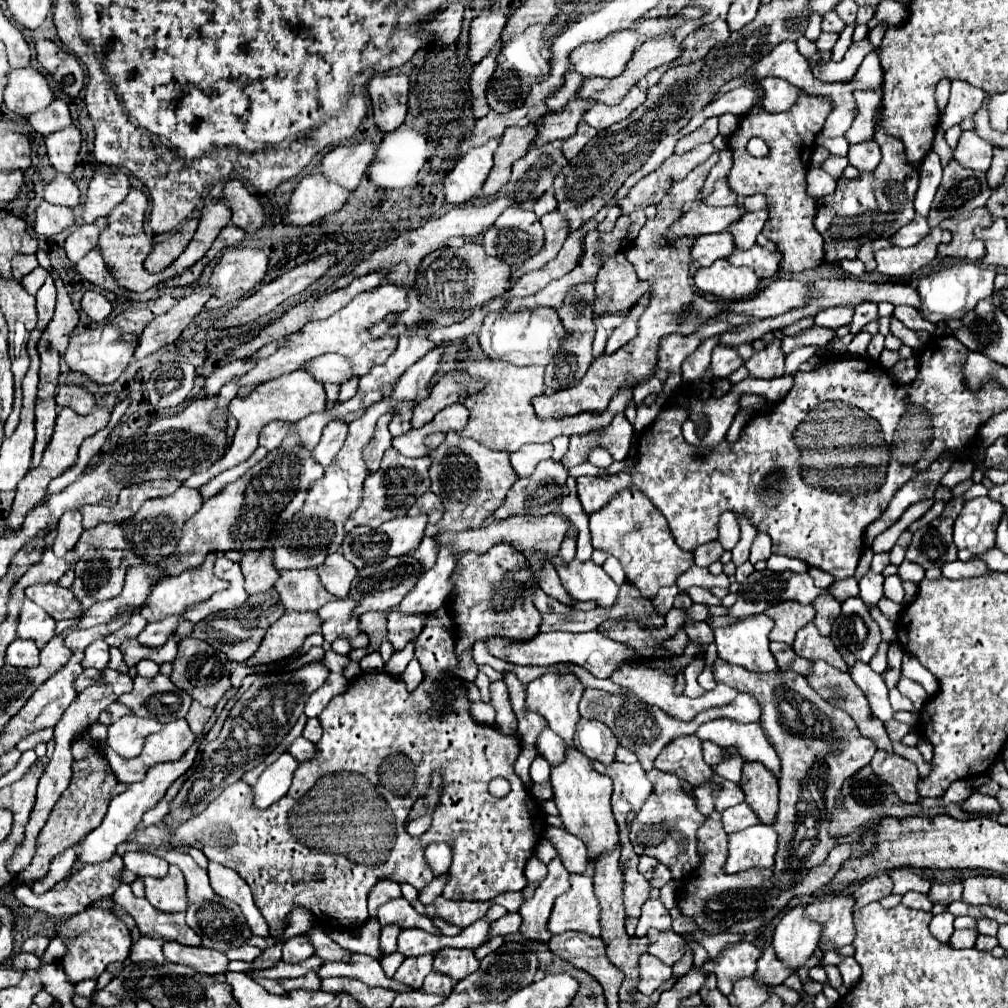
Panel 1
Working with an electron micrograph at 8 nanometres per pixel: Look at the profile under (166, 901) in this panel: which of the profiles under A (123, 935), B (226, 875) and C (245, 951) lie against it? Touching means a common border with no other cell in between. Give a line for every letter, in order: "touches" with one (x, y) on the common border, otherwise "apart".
A: apart
B: apart
C: apart

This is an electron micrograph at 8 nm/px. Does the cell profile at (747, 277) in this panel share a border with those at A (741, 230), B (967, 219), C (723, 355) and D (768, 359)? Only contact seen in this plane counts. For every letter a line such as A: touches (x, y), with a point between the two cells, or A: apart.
A: apart
B: apart
C: apart
D: apart

